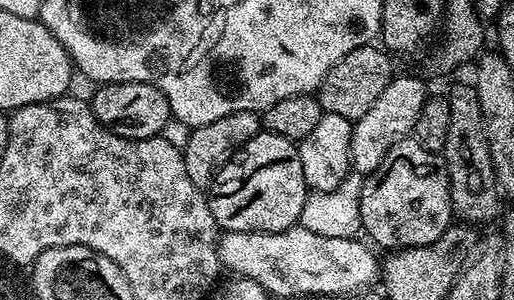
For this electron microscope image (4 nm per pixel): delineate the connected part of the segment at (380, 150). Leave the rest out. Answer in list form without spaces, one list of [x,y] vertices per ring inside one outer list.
[[[396,75],[391,79],[388,87],[384,87],[380,99],[376,99],[372,107],[368,107],[368,115],[353,122],[354,130],[350,148],[353,172],[365,175],[376,171],[376,167],[380,167],[384,155],[388,155],[390,148],[403,137],[413,134],[416,119],[420,119],[420,111],[427,100],[426,85],[420,78]]]

